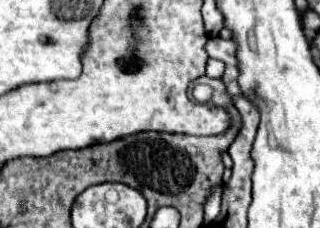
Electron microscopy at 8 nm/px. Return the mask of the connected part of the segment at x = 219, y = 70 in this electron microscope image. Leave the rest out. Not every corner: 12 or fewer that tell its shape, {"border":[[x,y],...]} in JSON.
{"border":[[209,58],[206,75],[210,78],[221,78],[225,64]]}

